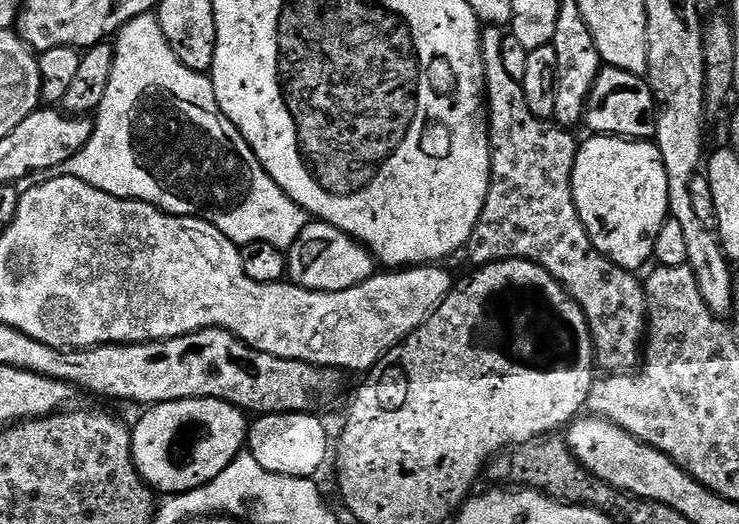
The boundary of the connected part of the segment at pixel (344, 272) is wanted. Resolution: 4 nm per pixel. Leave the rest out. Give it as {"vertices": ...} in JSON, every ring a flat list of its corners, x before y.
{"vertices":[[309,222,298,238,286,250,287,279,311,292,341,292,350,290,377,275,378,261,353,236,323,222]]}

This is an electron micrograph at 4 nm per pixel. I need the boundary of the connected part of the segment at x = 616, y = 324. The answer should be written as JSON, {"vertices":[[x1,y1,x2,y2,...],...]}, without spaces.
{"vertices":[[496,26,485,27,480,33,492,177,482,214,468,239,466,253,476,266,503,260,529,260,542,266,564,287,564,291,572,295,574,302,578,302,592,335,592,351,597,365,601,369,604,367,603,371,608,374,631,373,641,363,642,345,646,339,648,304,644,301,643,283,639,279,636,281,629,269,619,268,606,259,590,242,586,226,582,226,572,189,578,140,572,137,573,133,569,129,560,127,552,120,540,120,530,114,530,106,526,106,526,94,520,81,510,78,502,63,504,37,505,33]]}

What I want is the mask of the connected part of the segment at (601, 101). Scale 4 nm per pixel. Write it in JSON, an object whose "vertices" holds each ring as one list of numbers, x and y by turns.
{"vertices":[[601,67,598,78,588,95,588,104,584,108,583,127,588,127,589,133,597,136,618,136,625,140,651,141,656,135,656,95,643,76,635,76,626,70]]}

